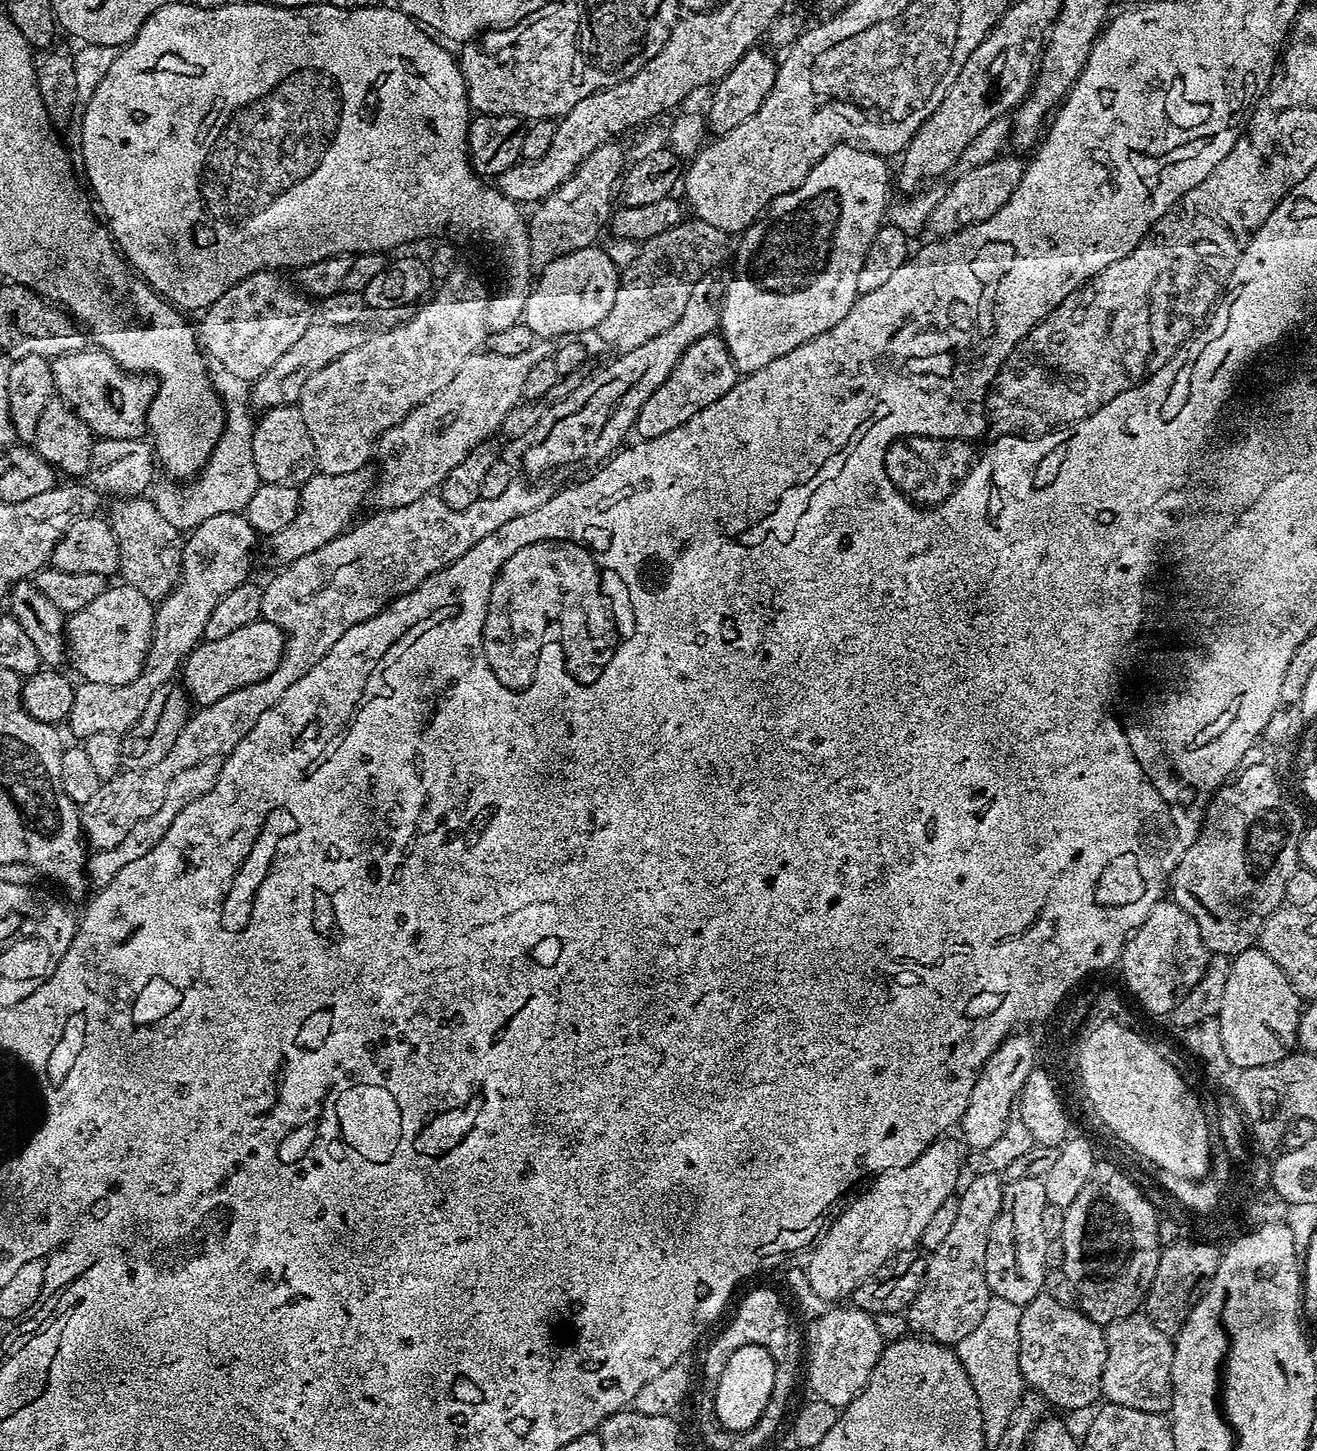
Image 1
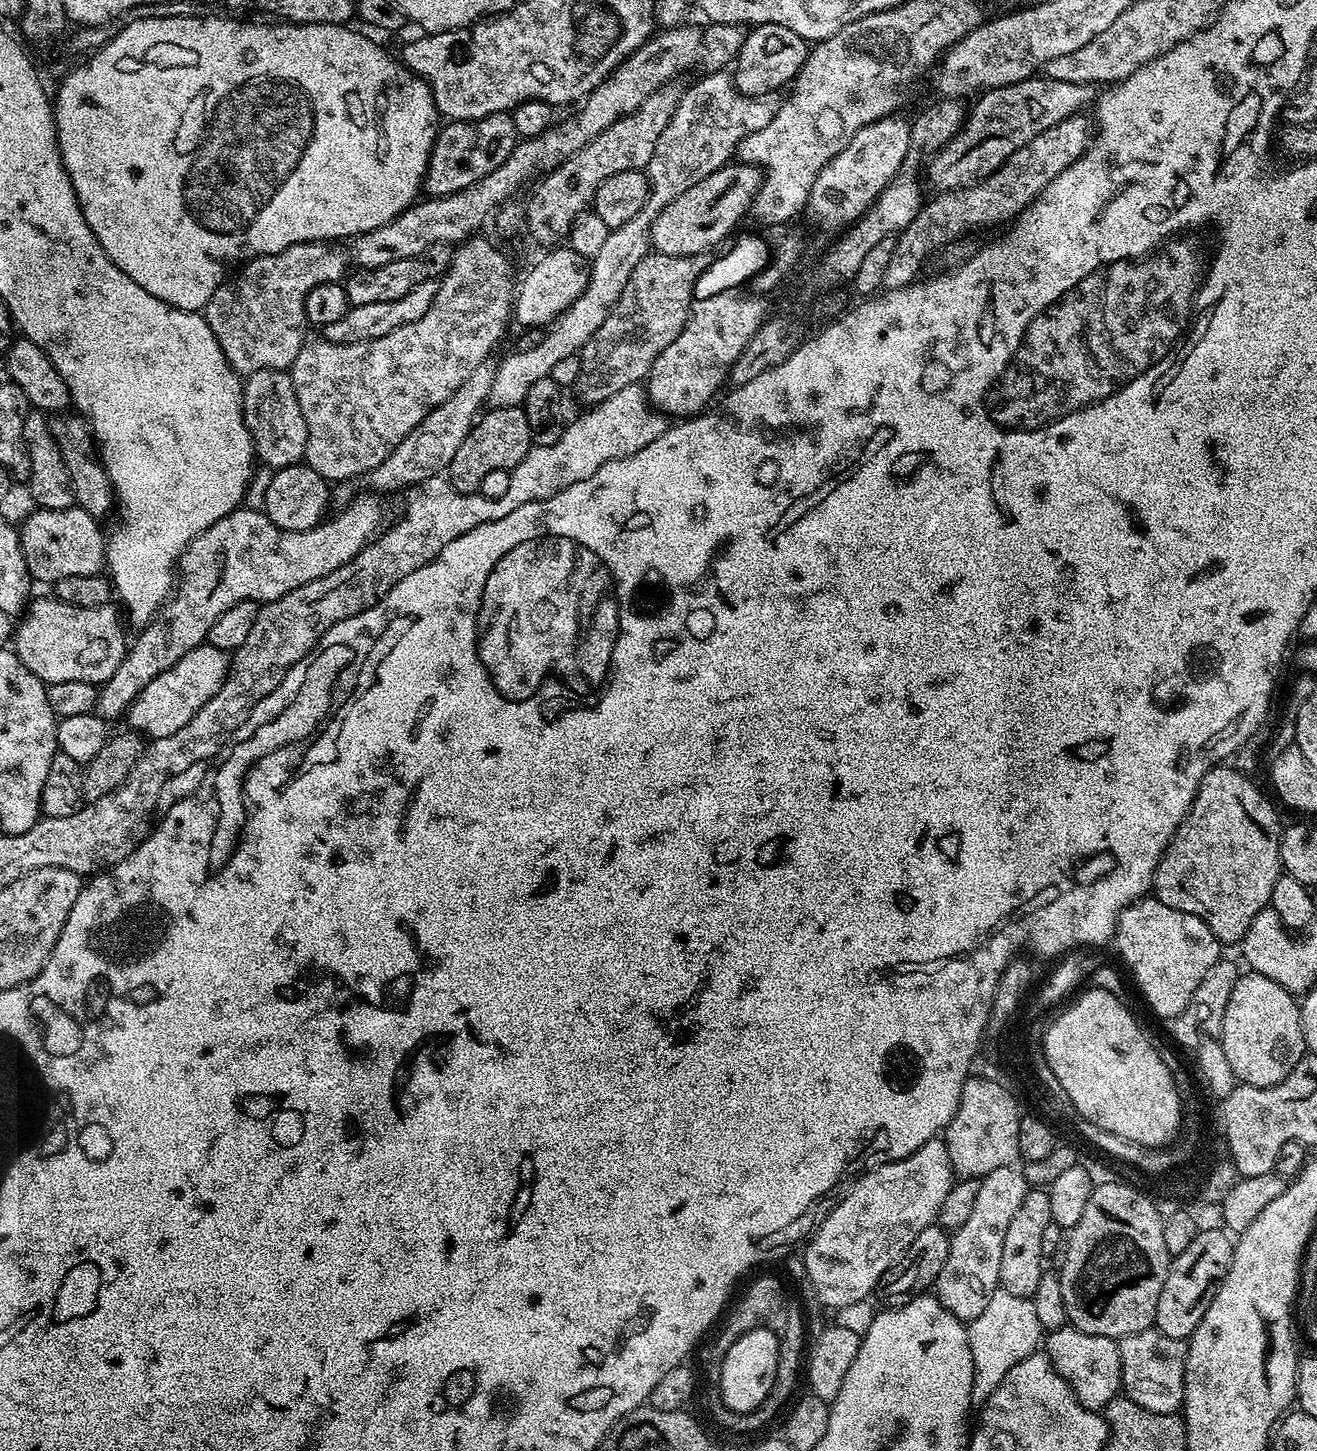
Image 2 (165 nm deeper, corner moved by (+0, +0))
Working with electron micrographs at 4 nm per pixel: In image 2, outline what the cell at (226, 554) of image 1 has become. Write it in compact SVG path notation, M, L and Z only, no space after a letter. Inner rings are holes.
M376 494L367 495L357 495L333 520L325 519L318 527L305 532L282 530L274 526L274 522L270 522L270 518L264 515L263 511L249 506L241 506L236 511L218 518L214 526L198 534L188 544L188 549L180 557L178 583L170 599L149 624L139 629L137 636L140 637L133 644L131 641L118 670L114 670L112 677L99 685L95 711L109 722L115 722L119 716L121 719L134 698L138 698L138 694L142 694L142 690L150 686L150 682L154 682L158 674L162 674L162 670L170 670L170 666L174 666L174 662L178 662L182 654L190 654L190 650L207 641L210 626L214 626L214 622L218 622L218 617L226 614L230 606L243 600L277 600L290 594L290 590L298 590L298 586L306 586L318 578L326 578L326 574L334 574L338 566L346 566L350 558L354 558L371 540L376 539L386 524L384 508L380 505L381 497Z

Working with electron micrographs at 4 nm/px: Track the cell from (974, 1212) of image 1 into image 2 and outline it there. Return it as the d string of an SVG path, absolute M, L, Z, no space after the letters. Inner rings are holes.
M1016 1166L990 1170L990 1174L980 1180L970 1218L951 1233L950 1254L946 1254L946 1266L942 1266L942 1274L938 1274L934 1285L936 1299L954 1318L965 1322L978 1318L978 1314L986 1310L986 1302L998 1291L1002 1242L1014 1219L1014 1210L1018 1210L1029 1190L1023 1171Z

